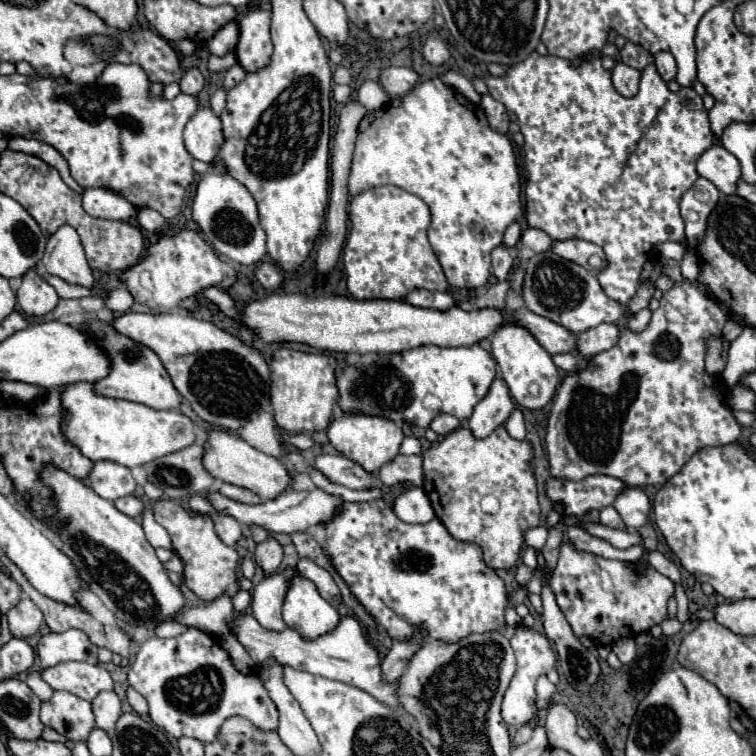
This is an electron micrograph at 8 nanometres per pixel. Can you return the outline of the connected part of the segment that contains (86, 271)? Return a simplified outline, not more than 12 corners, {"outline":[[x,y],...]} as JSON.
{"outline":[[73,227],[47,241],[43,265],[67,283],[93,287],[83,245]]}

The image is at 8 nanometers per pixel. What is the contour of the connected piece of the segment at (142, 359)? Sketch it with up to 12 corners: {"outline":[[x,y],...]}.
{"outline":[[109,323],[89,329],[111,357],[99,395],[179,409],[181,393],[149,347]]}

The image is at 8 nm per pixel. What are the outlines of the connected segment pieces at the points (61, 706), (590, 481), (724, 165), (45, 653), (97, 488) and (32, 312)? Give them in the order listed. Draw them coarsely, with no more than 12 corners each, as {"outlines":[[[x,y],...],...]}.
{"outlines":[[[55,691],[41,721],[71,741],[95,727],[91,703]],[[609,475],[583,481],[549,479],[547,495],[567,515],[609,507],[623,481]],[[713,145],[697,159],[697,173],[731,195],[739,161]],[[67,629],[39,639],[41,667],[63,661],[97,665],[97,645]],[[97,461],[85,483],[115,501],[135,491],[131,471],[113,461]],[[35,269],[17,289],[29,317],[43,317],[59,303],[55,289]]]}

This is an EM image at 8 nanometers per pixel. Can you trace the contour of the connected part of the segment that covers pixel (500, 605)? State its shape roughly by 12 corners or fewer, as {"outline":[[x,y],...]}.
{"outline":[[341,503],[329,561],[393,641],[503,631],[477,543]]}

